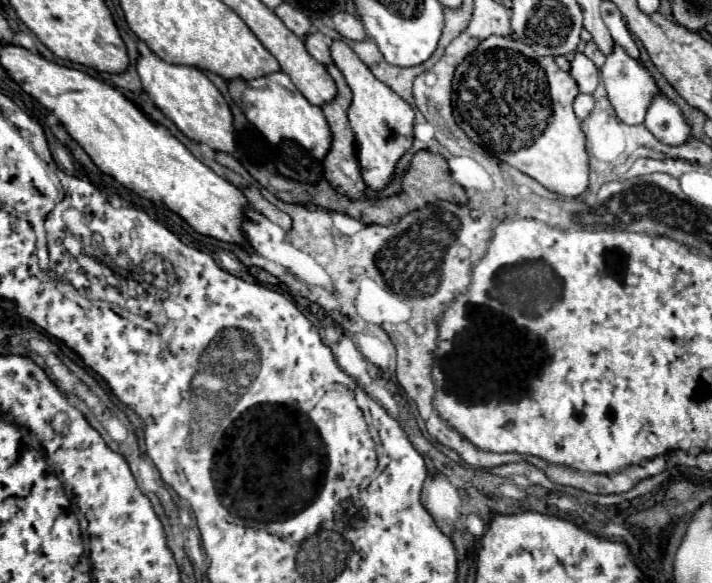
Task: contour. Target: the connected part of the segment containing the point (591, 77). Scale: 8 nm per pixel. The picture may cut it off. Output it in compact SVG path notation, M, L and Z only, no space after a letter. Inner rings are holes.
M577 52L573 62L571 62L571 70L569 74L573 76L573 80L577 82L579 90L585 92L585 94L593 94L593 90L597 88L597 82L599 82L599 68L583 54L583 52Z

